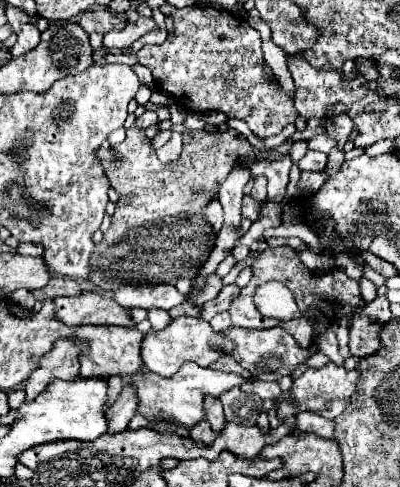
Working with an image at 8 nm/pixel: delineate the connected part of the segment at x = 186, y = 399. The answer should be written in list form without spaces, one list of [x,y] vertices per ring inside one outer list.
[[[185,362],[181,366],[181,370],[171,376],[171,378],[163,378],[157,374],[119,374],[123,386],[131,384],[137,392],[137,412],[151,420],[177,420],[183,426],[193,426],[199,420],[205,418],[203,414],[203,396],[211,394],[211,396],[219,396],[221,392],[233,388],[233,386],[241,386],[243,382],[247,382],[245,378],[237,376],[237,374],[225,374],[225,372],[217,372],[211,368],[203,368],[197,366],[193,362]]]

